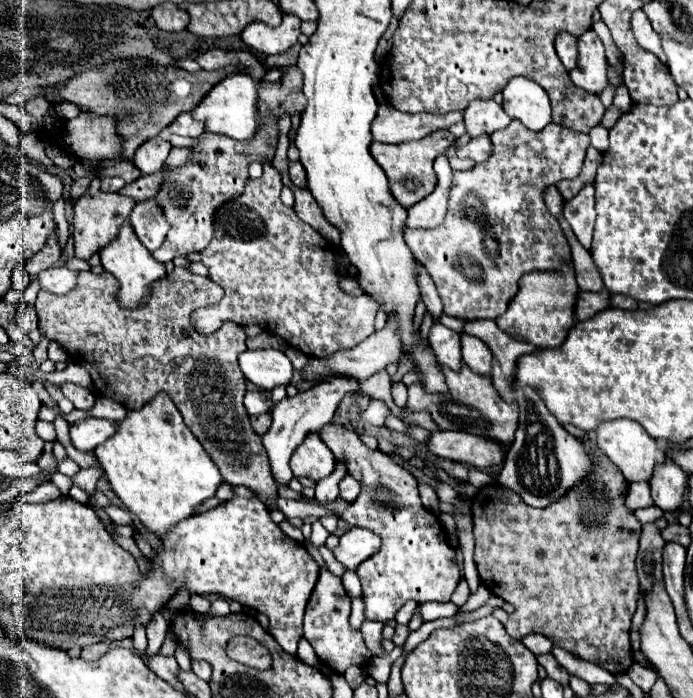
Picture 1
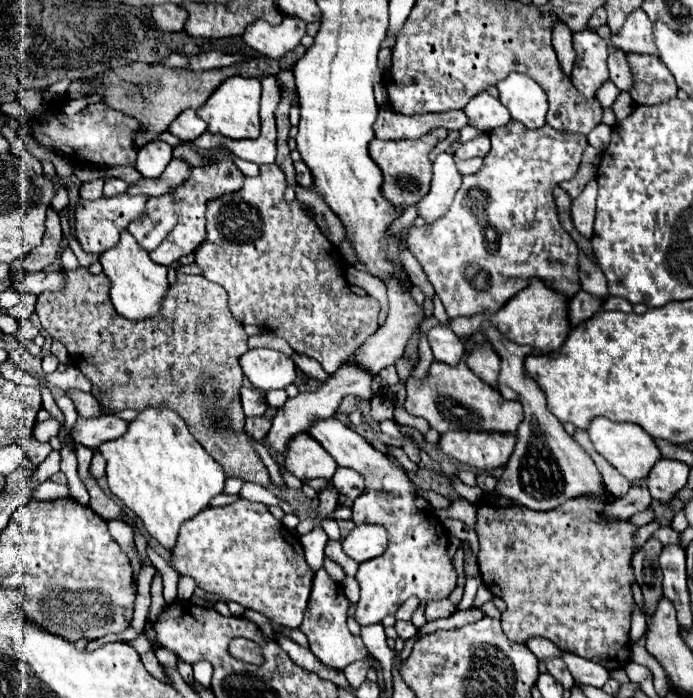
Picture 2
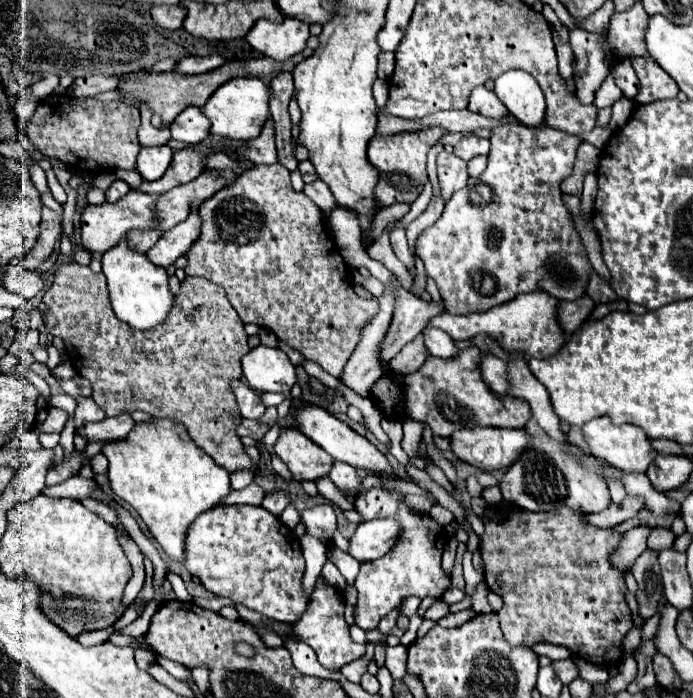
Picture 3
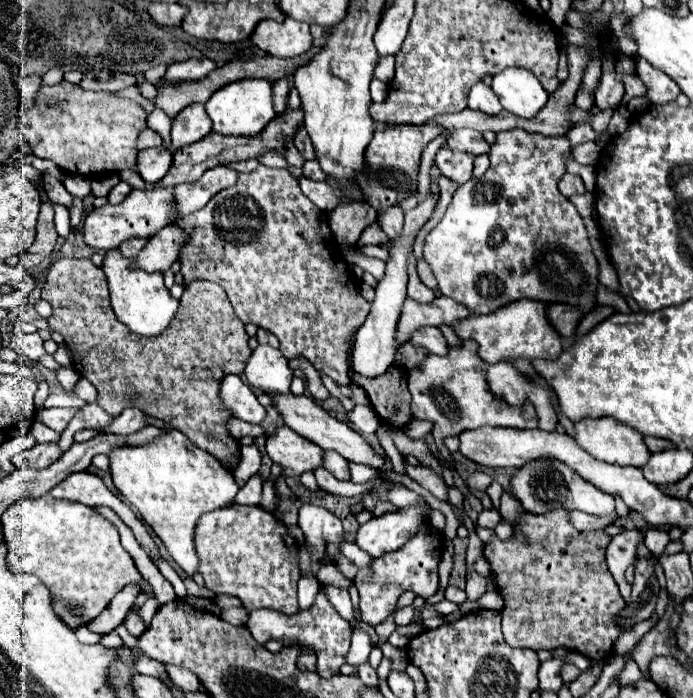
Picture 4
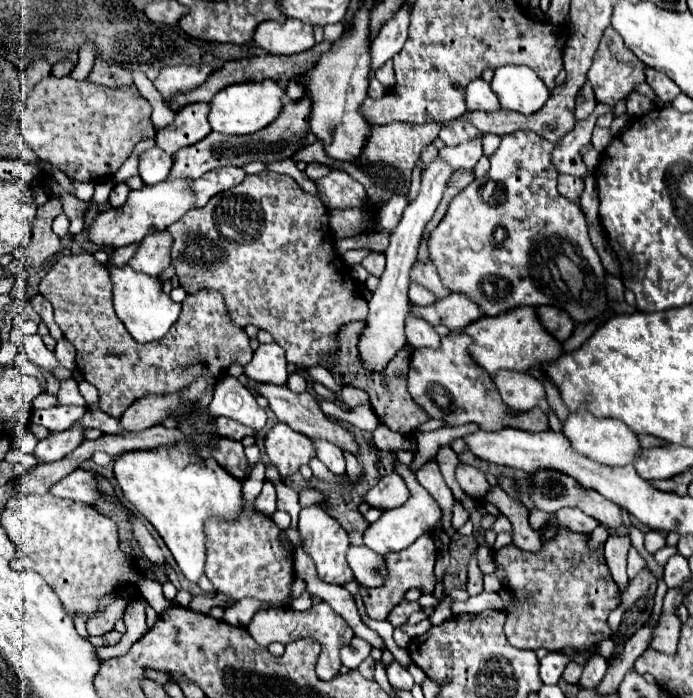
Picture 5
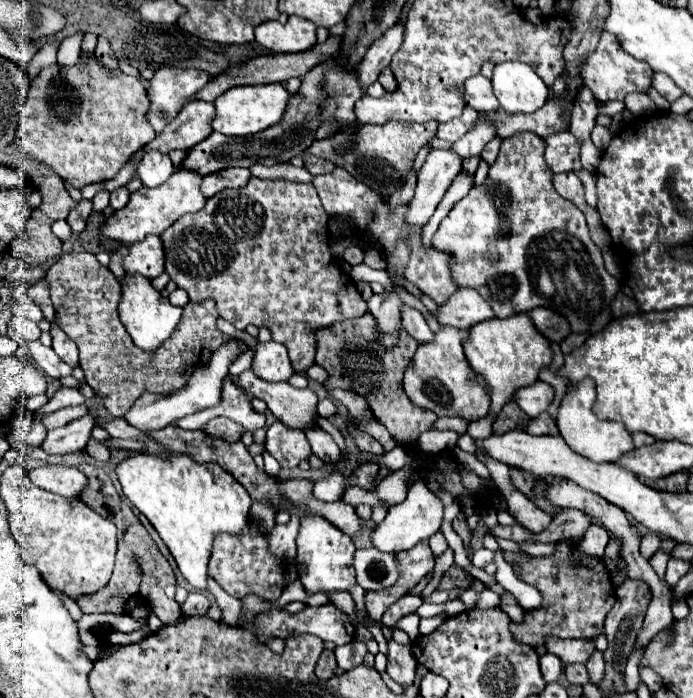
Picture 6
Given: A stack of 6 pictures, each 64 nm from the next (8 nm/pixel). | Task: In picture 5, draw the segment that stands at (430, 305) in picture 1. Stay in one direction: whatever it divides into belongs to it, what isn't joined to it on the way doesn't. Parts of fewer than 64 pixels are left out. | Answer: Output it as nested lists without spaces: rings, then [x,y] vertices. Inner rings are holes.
[[[394,196],[388,204],[384,204],[380,210],[378,210],[378,216],[380,216],[380,220],[378,220],[378,224],[386,230],[386,232],[394,232],[394,228],[396,228],[396,224],[400,222],[400,216],[402,216],[402,212],[404,212],[404,208],[406,208],[406,196]]]

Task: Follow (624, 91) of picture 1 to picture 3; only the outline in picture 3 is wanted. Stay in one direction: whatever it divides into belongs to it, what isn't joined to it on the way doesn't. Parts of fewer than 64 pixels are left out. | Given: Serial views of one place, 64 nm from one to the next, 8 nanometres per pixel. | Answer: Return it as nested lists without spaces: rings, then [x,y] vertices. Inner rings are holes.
[[[622,96],[614,106],[612,106],[612,120],[610,120],[610,128],[616,132],[616,130],[620,130],[624,124],[626,124],[626,120],[630,118],[630,114],[632,114],[632,100],[628,98],[628,96]]]

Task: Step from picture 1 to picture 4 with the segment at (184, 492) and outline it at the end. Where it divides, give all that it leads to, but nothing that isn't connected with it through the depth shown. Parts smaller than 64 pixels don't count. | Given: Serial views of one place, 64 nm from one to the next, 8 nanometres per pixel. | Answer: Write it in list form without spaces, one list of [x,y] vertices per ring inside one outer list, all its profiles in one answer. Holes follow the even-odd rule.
[[[174,428],[164,430],[158,440],[148,444],[112,448],[108,458],[116,490],[140,512],[142,520],[162,540],[174,562],[192,576],[198,568],[192,532],[204,512],[224,508],[236,496],[238,486],[232,472],[208,452],[196,448],[182,432]]]

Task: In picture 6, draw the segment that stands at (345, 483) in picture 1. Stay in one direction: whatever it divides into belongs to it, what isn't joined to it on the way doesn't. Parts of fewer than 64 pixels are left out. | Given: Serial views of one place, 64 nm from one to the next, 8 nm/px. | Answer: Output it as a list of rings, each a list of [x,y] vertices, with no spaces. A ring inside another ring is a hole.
[[[312,428],[312,430],[306,430],[306,436],[308,436],[308,442],[312,446],[312,452],[322,458],[324,462],[328,464],[334,464],[338,466],[342,462],[342,454],[340,454],[340,448],[336,446],[334,438],[322,430],[322,428]]]

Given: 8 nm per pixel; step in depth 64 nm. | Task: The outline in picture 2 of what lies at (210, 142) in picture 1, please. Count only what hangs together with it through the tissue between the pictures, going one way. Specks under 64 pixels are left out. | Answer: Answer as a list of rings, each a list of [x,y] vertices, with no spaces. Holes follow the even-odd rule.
[[[214,146],[210,150],[202,150],[202,158],[210,160],[204,166],[194,166],[190,170],[188,180],[184,180],[178,188],[172,190],[174,196],[174,210],[178,210],[178,224],[174,226],[174,230],[164,238],[164,242],[150,252],[150,258],[162,266],[170,266],[172,262],[176,262],[178,258],[192,254],[200,244],[204,244],[206,240],[206,204],[210,200],[216,200],[224,194],[232,194],[238,192],[244,184],[244,174],[238,170],[238,166],[232,160],[232,152],[224,146]]]

